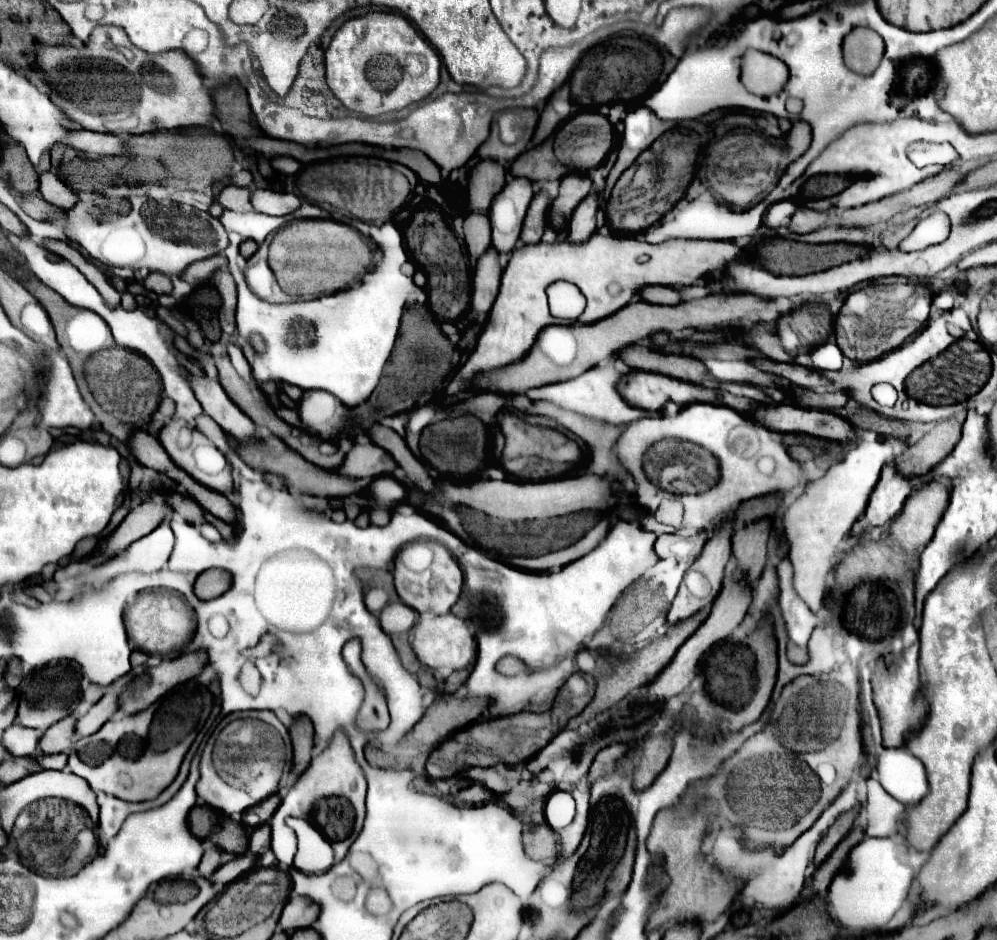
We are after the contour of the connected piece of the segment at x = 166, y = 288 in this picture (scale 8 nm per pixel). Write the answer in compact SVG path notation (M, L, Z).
M150 273L146 279L144 279L144 285L146 289L158 293L158 295L164 295L164 293L170 293L172 291L172 281L168 275L162 275L162 273Z

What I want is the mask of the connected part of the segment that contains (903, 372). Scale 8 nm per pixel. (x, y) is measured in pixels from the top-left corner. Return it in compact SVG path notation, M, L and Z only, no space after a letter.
M950 309L950 311L944 311L942 315L938 315L938 319L932 319L932 317L930 317L930 319L926 321L926 327L924 327L910 343L904 343L902 347L892 349L890 353L882 355L882 357L876 359L876 361L858 365L858 367L856 367L852 373L848 373L848 375L834 377L834 373L828 373L828 371L818 371L818 373L820 373L822 377L830 379L832 383L836 383L836 387L838 387L840 391L846 391L858 405L876 411L876 401L872 399L870 389L872 389L876 383L890 383L892 387L896 387L896 379L906 379L906 375L912 373L916 367L920 367L920 365L926 363L930 357L936 357L936 355L942 353L948 345L952 345L952 343L954 343L954 337L946 331L946 323L962 325L962 327L968 327L968 325L970 325L968 321L962 321L962 323L960 323L960 321L958 321L958 315L962 315L960 309Z

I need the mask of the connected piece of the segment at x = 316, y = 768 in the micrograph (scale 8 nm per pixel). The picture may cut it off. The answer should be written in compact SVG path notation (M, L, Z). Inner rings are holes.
M340 729L332 737L330 745L316 757L312 757L308 769L298 777L298 781L290 787L288 795L282 799L280 807L270 819L272 837L274 837L274 825L284 823L286 817L300 817L308 823L312 823L328 841L338 843L344 841L356 833L360 833L364 823L364 797L366 797L366 777L362 767L358 765L354 751L350 747L350 741L346 733Z

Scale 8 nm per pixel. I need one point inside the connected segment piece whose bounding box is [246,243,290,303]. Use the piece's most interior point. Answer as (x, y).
(263, 283)

